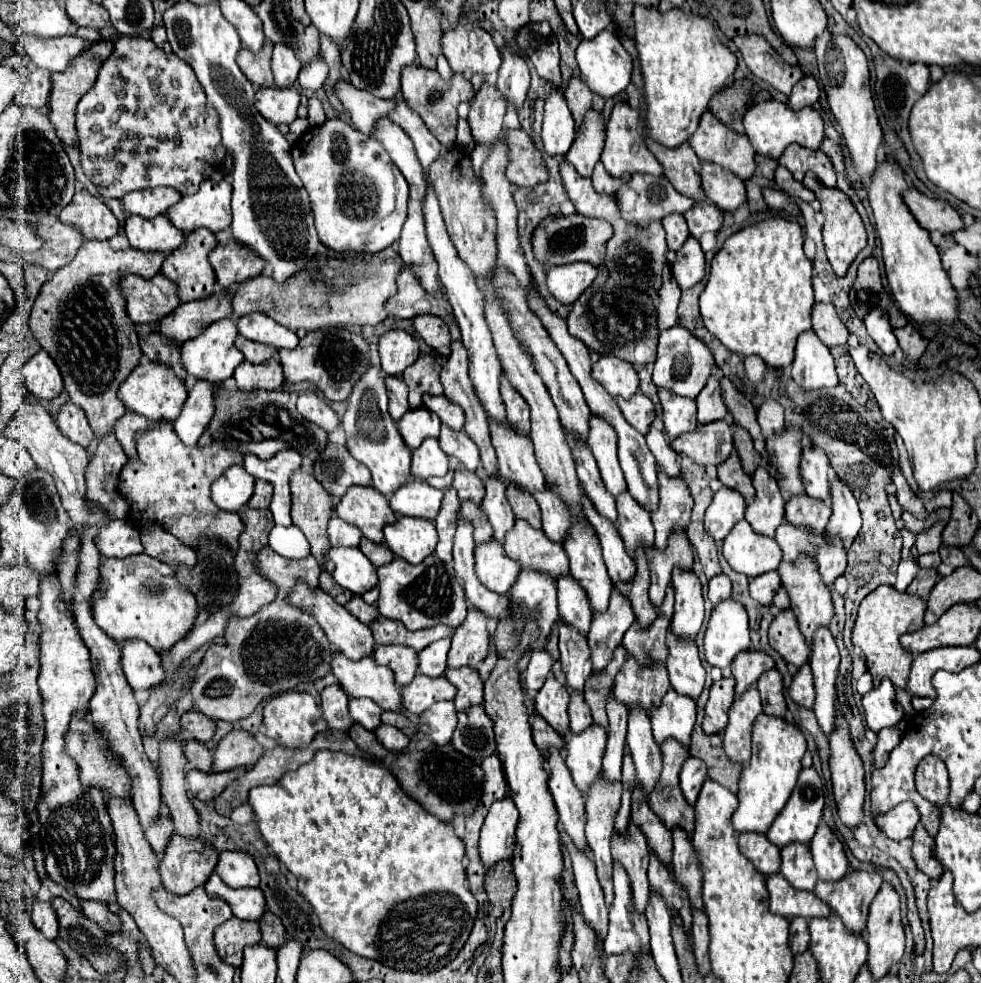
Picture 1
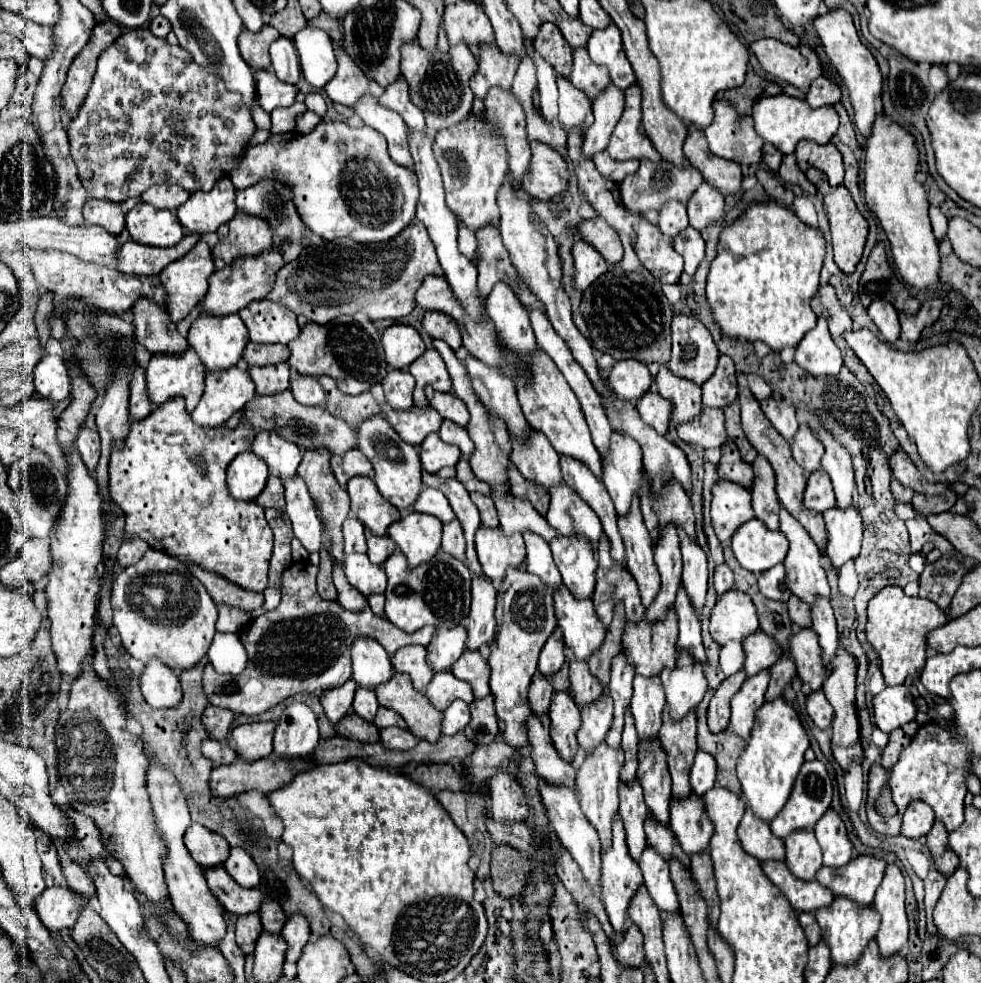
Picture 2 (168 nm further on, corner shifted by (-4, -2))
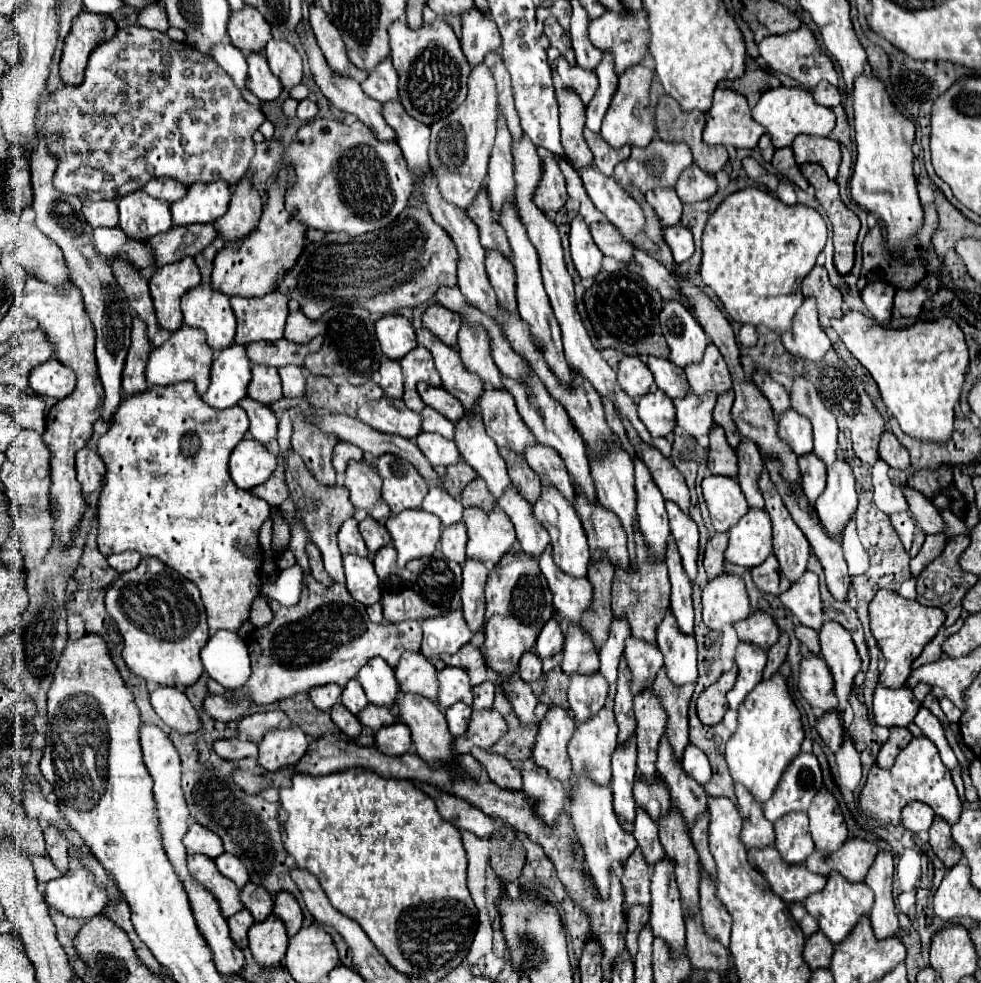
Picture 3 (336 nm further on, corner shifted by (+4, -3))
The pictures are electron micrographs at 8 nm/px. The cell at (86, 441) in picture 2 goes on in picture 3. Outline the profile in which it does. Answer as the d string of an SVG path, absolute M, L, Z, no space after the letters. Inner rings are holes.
M84 446L76 454L76 474L78 474L78 482L82 486L82 494L90 496L92 492L102 488L106 468L104 468L102 458L96 452L92 452L88 446Z

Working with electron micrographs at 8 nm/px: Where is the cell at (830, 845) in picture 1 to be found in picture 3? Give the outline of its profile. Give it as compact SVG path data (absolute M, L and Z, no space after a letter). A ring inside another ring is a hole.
M822 788L814 796L808 808L808 818L812 840L816 844L816 850L820 850L822 854L832 854L846 842L848 830L842 808L826 788Z

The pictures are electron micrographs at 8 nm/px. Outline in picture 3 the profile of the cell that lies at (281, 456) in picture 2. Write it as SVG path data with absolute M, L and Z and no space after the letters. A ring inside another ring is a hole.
M246 396L242 400L242 408L246 410L248 418L250 418L250 430L248 434L256 440L260 440L262 444L268 444L274 436L276 436L276 426L278 426L278 420L274 416L274 412L266 406L266 404L260 404L258 400L252 400L250 396Z

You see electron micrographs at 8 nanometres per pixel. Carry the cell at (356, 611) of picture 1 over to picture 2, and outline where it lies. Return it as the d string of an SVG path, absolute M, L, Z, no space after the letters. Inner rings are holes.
M334 565L334 583L336 583L336 589L338 589L338 603L346 609L346 611L364 611L368 607L368 601L366 597L356 591L344 577L344 571L340 565Z

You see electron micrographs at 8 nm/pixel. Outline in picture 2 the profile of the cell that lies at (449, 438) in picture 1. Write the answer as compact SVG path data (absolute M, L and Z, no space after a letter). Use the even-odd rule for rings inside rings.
M442 421L442 427L438 431L440 439L448 445L456 445L464 457L470 457L474 453L474 443L464 427L458 427L454 421Z

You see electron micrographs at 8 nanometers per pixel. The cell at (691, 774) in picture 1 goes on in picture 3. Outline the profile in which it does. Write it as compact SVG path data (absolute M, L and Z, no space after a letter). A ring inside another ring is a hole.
M688 744L682 756L682 766L686 770L686 774L694 776L694 780L698 780L700 784L706 784L712 778L712 770L710 770L710 762L706 758L706 754L696 748L694 744Z

